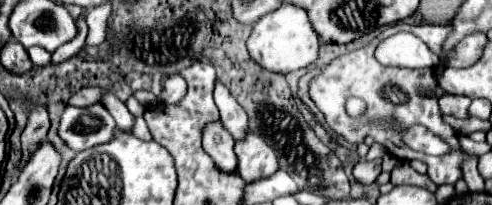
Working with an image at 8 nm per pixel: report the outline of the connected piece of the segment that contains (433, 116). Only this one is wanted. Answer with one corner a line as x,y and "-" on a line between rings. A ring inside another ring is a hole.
394,23
388,29
384,29
378,37
374,37
368,45
346,53
338,59
334,59
330,65
326,65
322,69
320,75
316,75
310,83
310,95
314,99
314,103
318,105
318,109
324,113
328,125
342,135
344,139
348,139
350,143
362,143
366,135
372,135
374,141
378,141
380,145
384,145
388,149
388,153
392,153
398,159
404,161
412,161
412,159
420,159
428,165
428,177
436,183
436,185
444,185
444,183
456,183
462,177
461,166
467,159
467,154
462,151
459,144
458,133
446,125
442,121
438,100
435,98
421,98
416,92
418,89
432,89
436,87
436,73
434,69
424,69
424,71
416,71
416,69
400,69
400,67
386,67
380,65
372,53
372,49
376,49
376,45
392,33
398,31
410,31
414,35
418,35
430,49
438,49
440,53
440,43
444,43
444,37
448,37
448,25
440,27
440,25
406,25
406,23
-
348,97
360,97
366,101
368,109
362,117
348,117
344,103
-
390,119
392,127
382,127
380,121
-
412,125
424,125
428,131
436,133
438,137
442,137
451,147
449,153
444,157
430,157
430,155
416,155
416,151
412,151
408,145
404,145
402,141
402,131
410,129

